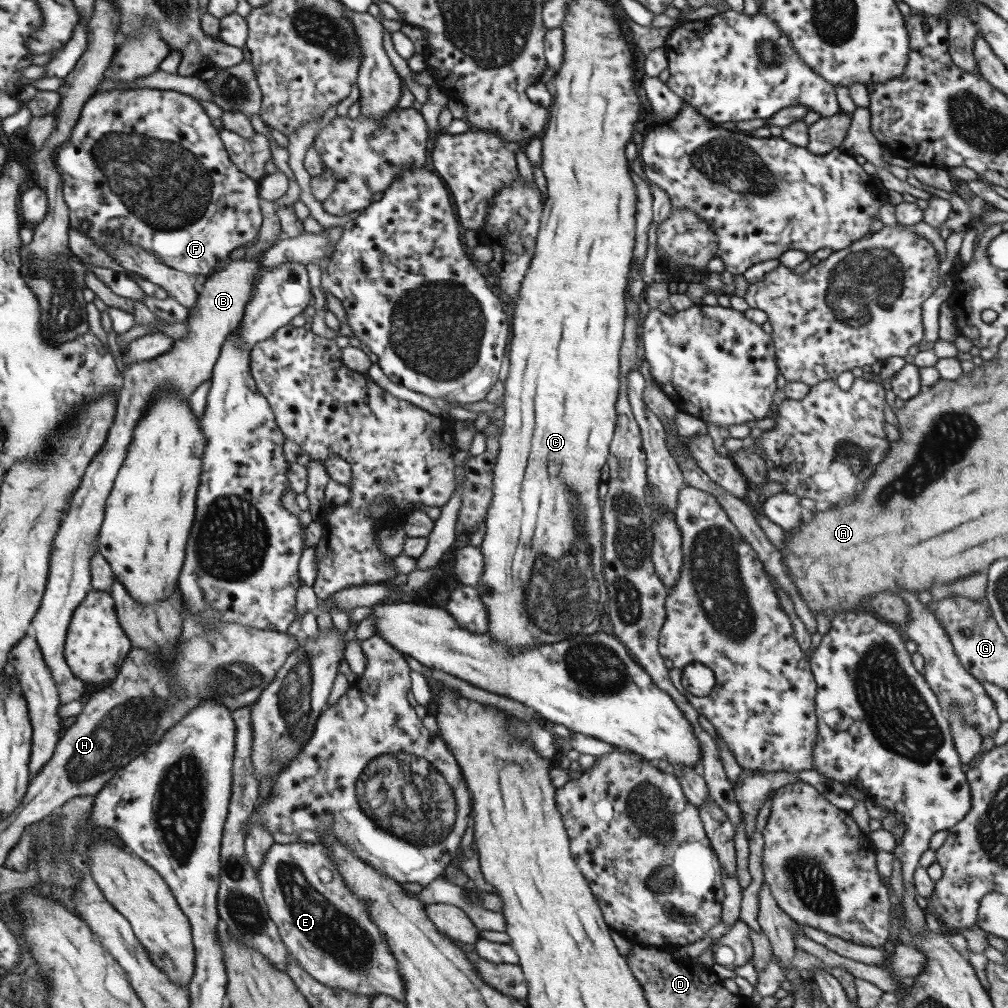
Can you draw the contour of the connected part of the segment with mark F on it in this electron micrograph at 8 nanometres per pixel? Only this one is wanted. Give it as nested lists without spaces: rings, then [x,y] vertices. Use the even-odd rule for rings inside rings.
[[[127,89],[112,90],[108,93],[92,94],[92,97],[84,104],[81,114],[77,118],[72,133],[66,142],[57,147],[54,155],[56,172],[60,174],[63,188],[63,199],[69,209],[70,228],[74,227],[86,234],[89,238],[106,250],[106,243],[110,239],[124,239],[132,245],[140,245],[146,251],[158,257],[162,263],[176,270],[188,273],[191,276],[204,274],[210,276],[222,270],[228,262],[228,256],[236,248],[245,246],[256,238],[261,224],[262,214],[259,206],[259,183],[244,174],[230,159],[223,143],[219,138],[219,129],[214,127],[212,120],[203,110],[200,101],[188,94],[178,93],[172,90],[159,89]],[[82,221],[90,221],[90,228],[83,231]]]

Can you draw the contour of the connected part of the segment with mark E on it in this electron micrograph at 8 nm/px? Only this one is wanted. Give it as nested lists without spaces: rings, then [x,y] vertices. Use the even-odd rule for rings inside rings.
[[[299,840],[288,844],[272,844],[264,855],[259,881],[269,917],[275,922],[284,946],[308,975],[333,989],[346,989],[372,998],[384,994],[406,1004],[404,978],[398,972],[396,958],[384,942],[384,934],[378,930],[376,922],[370,920],[366,910],[368,904],[362,902],[362,898],[356,898],[346,886],[322,843]],[[320,868],[328,868],[333,872],[332,881],[322,882],[318,876]]]

